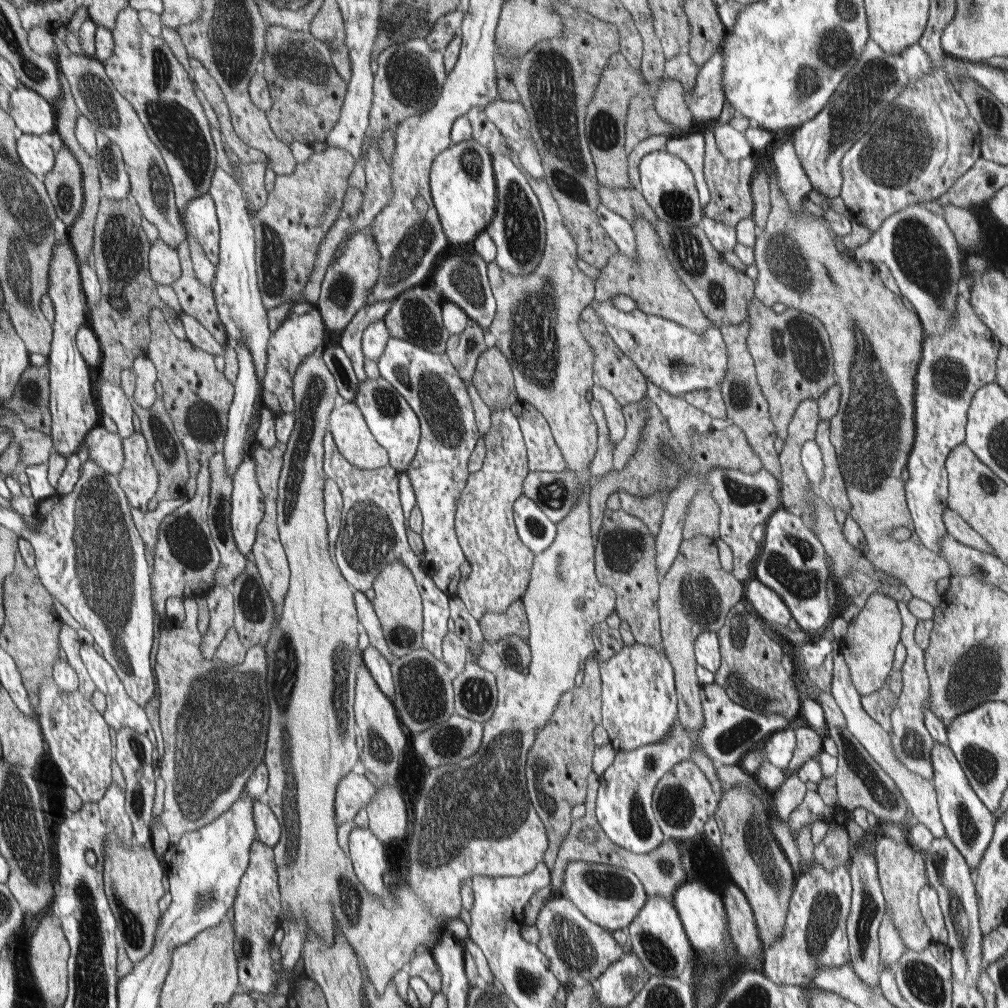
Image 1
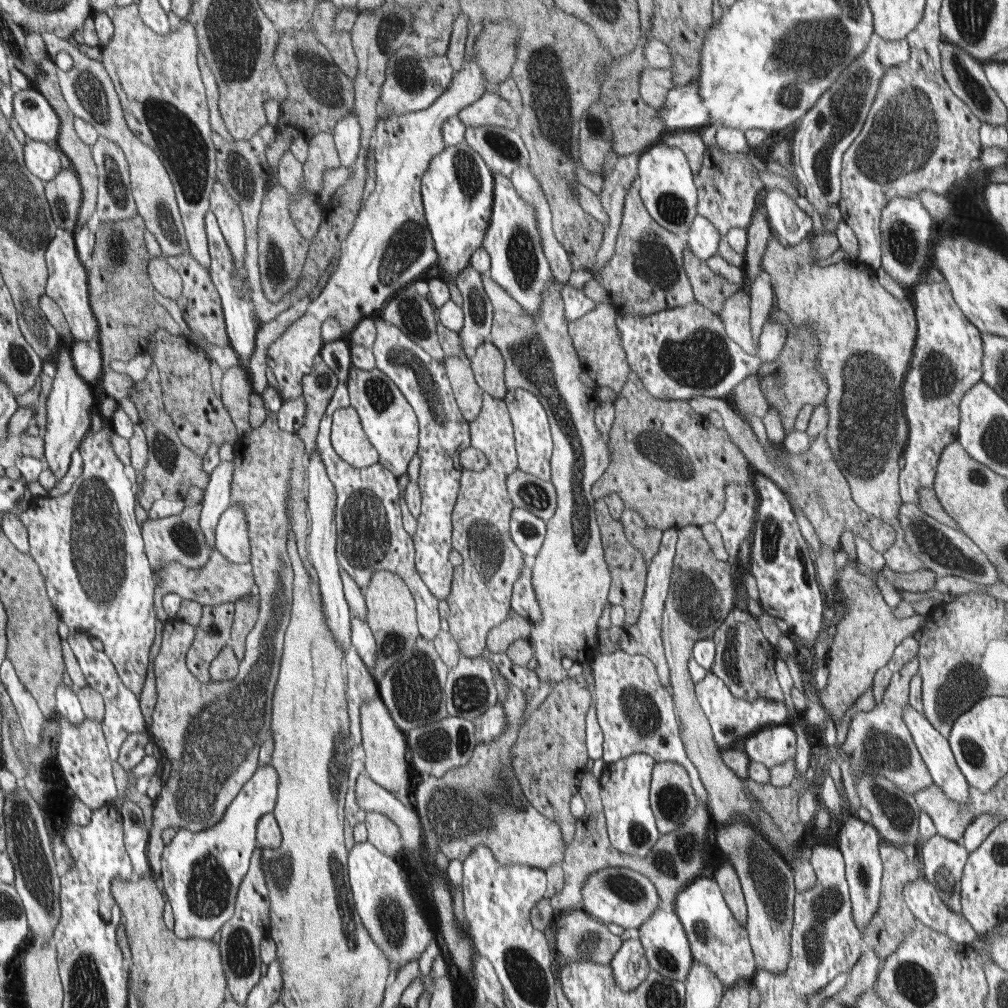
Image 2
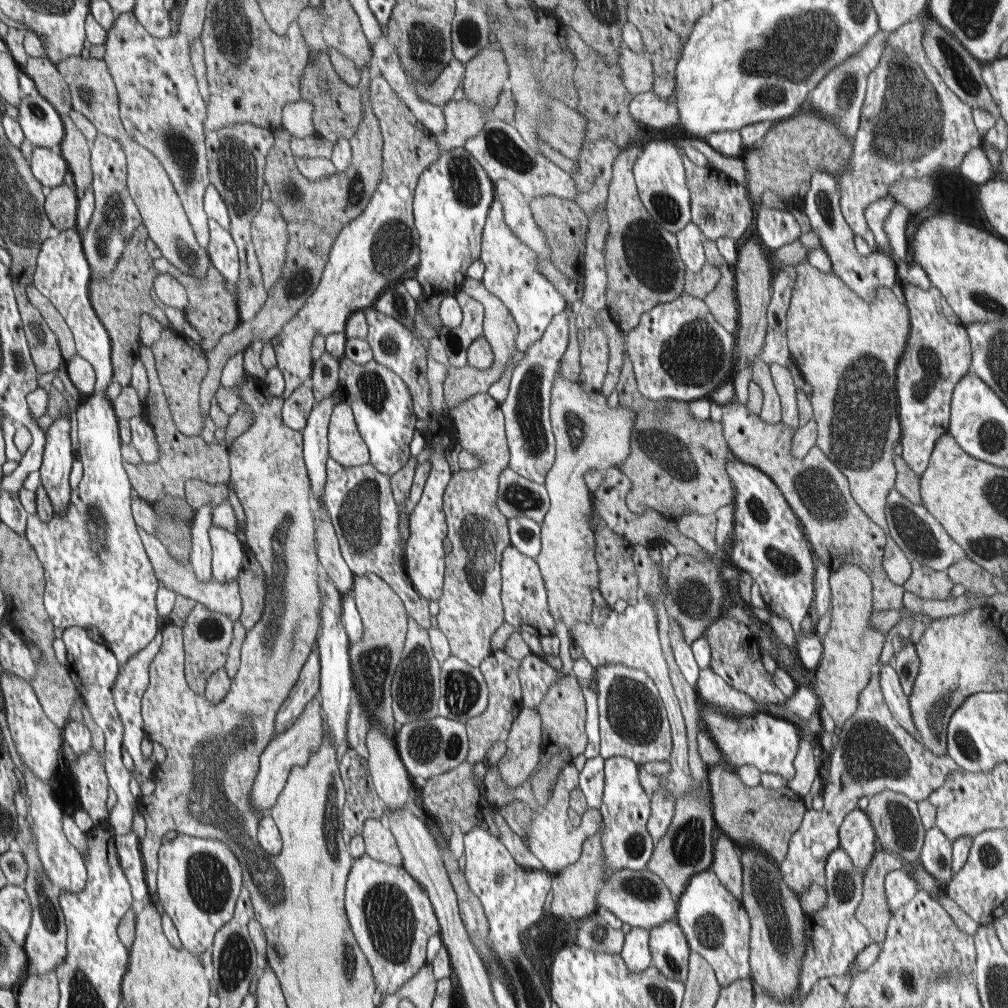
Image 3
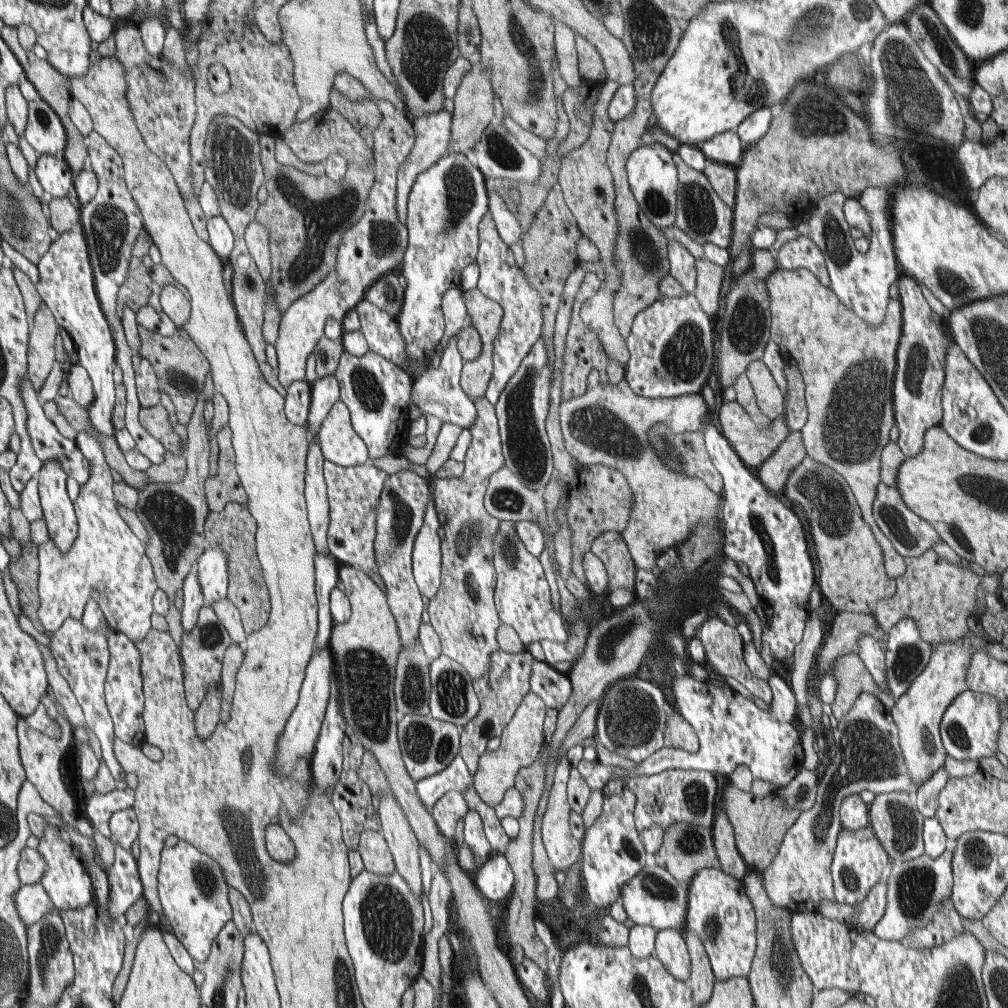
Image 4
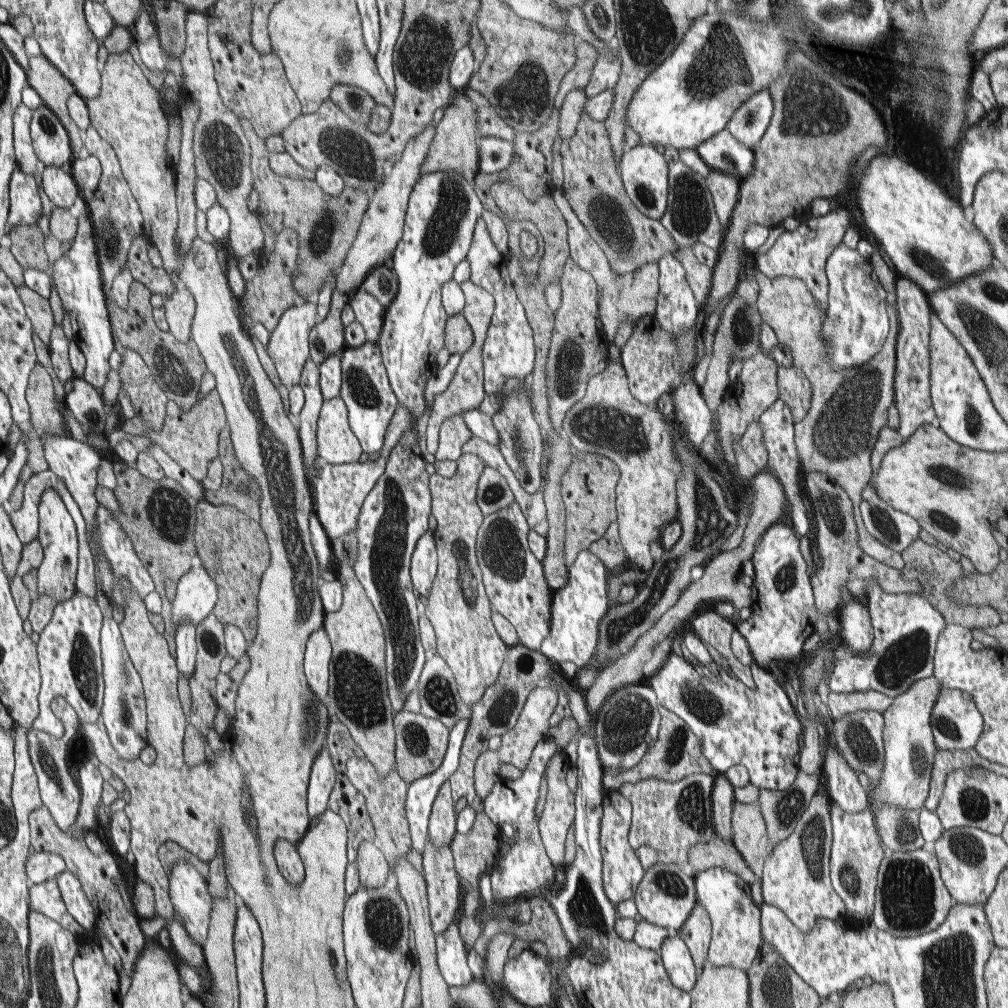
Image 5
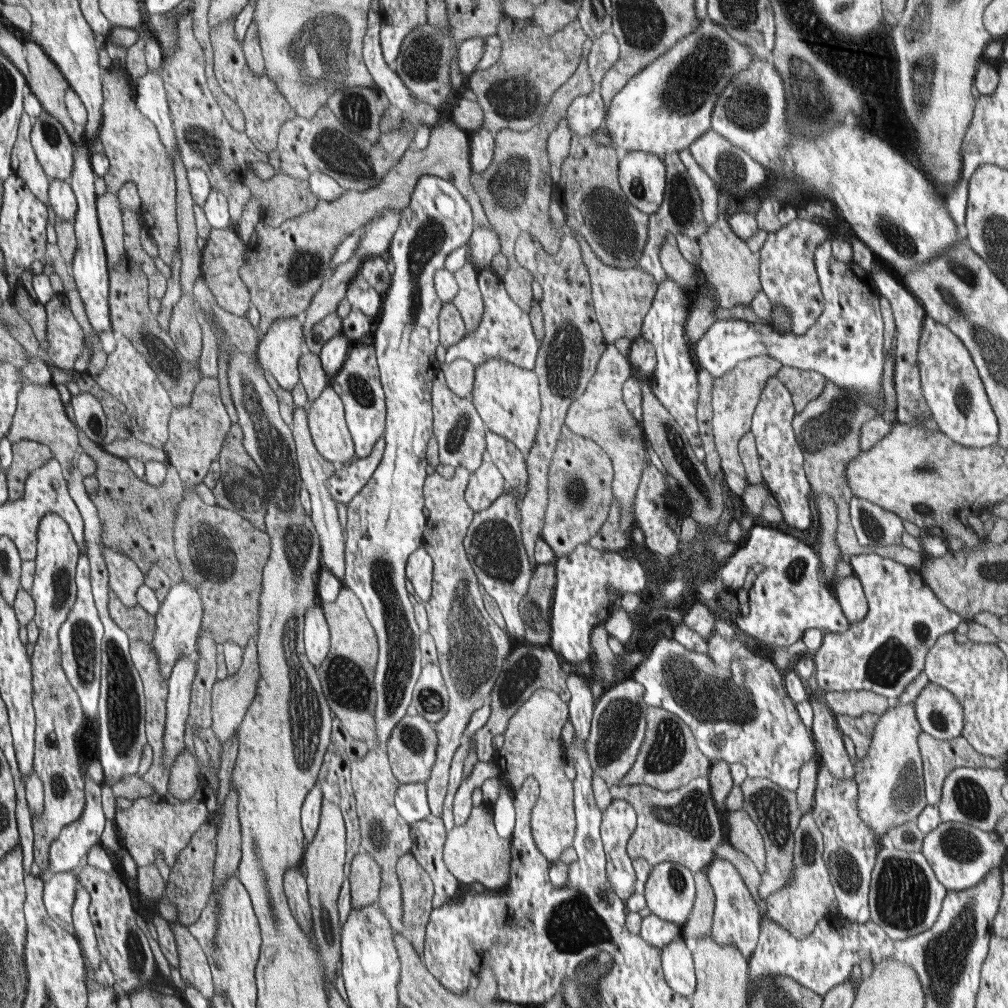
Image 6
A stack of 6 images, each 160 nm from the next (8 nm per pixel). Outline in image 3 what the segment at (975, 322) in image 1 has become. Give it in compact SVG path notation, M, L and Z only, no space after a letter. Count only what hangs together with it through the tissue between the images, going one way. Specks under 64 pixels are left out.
M902 282L910 315L910 335L897 364L897 402L901 426L902 458L919 477L928 468L936 441L948 433L950 400L958 381L970 371L972 347L968 332L938 288L922 290Z

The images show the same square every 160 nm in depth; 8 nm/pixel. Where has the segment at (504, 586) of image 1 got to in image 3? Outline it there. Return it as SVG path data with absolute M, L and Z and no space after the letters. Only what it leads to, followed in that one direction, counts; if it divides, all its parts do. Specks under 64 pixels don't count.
M479 393L475 396L470 397L470 399L466 399L466 401L457 408L453 410L449 410L449 415L453 420L452 430L454 430L454 438L458 443L461 444L464 450L471 452L472 454L478 455L481 458L483 464L481 464L478 468L474 470L470 470L461 475L456 475L454 479L448 483L446 490L444 491L443 496L443 509L446 513L447 520L447 537L448 540L452 542L452 556L450 554L448 556L448 560L445 562L445 570L446 570L446 580L444 580L444 594L442 594L442 598L438 600L438 604L440 604L440 612L438 612L438 628L448 636L448 642L450 642L450 648L452 648L452 655L457 656L460 660L467 662L470 666L479 667L481 665L482 660L484 660L485 656L488 656L493 650L491 647L491 636L500 628L500 625L505 621L504 620L504 607L501 599L501 558L506 547L511 546L510 538L509 538L509 530L507 527L507 518L497 509L497 494L499 487L499 476L500 473L509 466L509 446L505 431L505 416L500 410L499 403L496 400L492 399L492 396L489 396L487 393Z

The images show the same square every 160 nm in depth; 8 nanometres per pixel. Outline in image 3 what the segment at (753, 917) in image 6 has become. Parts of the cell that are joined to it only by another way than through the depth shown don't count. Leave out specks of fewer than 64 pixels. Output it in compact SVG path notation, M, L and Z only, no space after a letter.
M704 871L690 878L686 889L677 900L675 918L691 950L710 963L722 987L738 979L751 979L749 963L751 926L748 913L743 903L724 888L713 871Z

